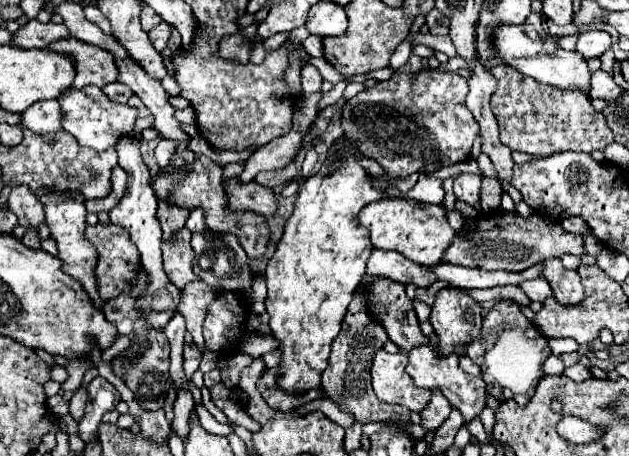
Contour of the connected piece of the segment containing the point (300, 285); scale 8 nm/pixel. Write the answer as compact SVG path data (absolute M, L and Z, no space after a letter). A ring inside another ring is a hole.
M346 135L330 147L320 171L304 181L294 203L294 213L286 221L284 235L266 265L266 311L272 317L272 335L282 343L282 377L278 385L286 393L300 395L320 387L330 343L340 333L344 313L366 275L366 261L374 249L368 229L356 217L364 205L382 199L384 191L368 181L370 173L358 163L356 155L360 151ZM338 157L342 157L340 165L332 167Z

